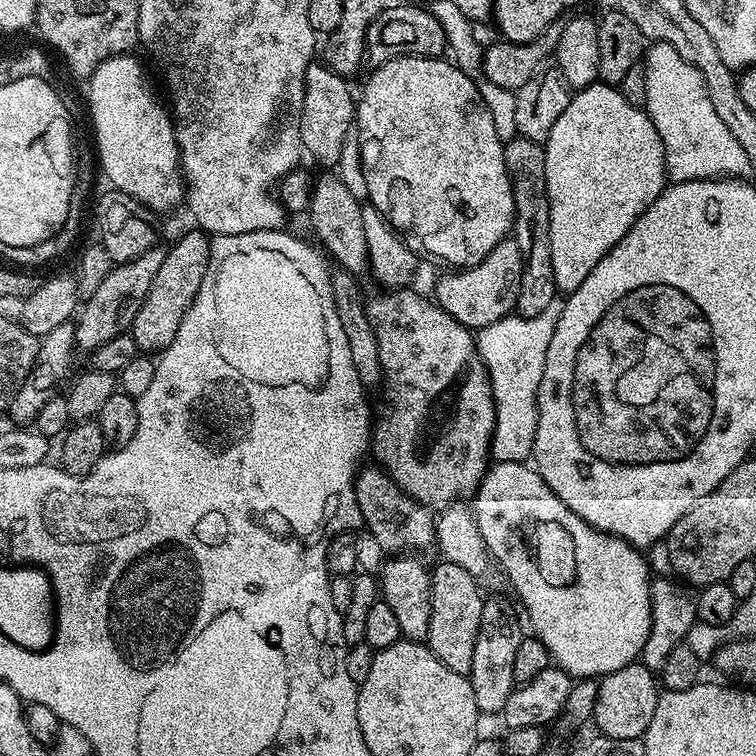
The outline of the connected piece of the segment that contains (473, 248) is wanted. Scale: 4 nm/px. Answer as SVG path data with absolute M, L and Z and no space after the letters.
M393 56L385 64L375 65L371 71L364 84L364 93L361 96L359 93L354 121L354 136L360 141L358 167L364 171L364 188L368 191L367 203L374 205L397 232L407 234L417 245L420 243L430 255L445 260L448 266L456 270L473 268L490 254L490 250L494 250L494 246L498 246L498 242L506 239L516 218L512 183L506 170L504 141L500 140L494 131L494 118L490 118L490 110L486 110L486 102L482 102L482 94L476 89L476 80L467 76L461 68L457 68L451 59L435 56Z

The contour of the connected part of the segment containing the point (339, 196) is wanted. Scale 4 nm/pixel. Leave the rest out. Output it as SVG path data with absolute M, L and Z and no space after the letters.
M319 175L315 177L312 186L312 201L306 216L307 219L312 219L312 228L317 236L315 239L333 261L337 260L335 263L339 267L353 274L369 271L366 238L362 230L362 204L361 201L356 201L355 194L338 177Z

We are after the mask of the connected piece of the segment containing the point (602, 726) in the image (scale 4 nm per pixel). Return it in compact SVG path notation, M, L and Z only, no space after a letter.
M644 663L627 664L622 670L614 670L598 683L598 698L594 702L591 723L596 724L596 732L615 740L640 740L644 731L650 726L650 718L654 718L654 706L658 702L658 680L654 672Z

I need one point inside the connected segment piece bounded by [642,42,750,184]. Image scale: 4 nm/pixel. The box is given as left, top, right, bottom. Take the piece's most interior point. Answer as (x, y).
(697, 146)

